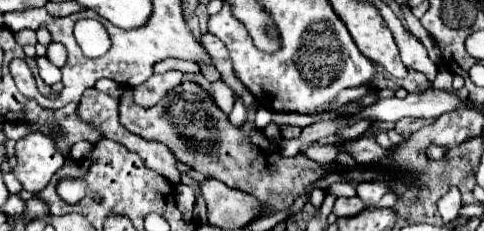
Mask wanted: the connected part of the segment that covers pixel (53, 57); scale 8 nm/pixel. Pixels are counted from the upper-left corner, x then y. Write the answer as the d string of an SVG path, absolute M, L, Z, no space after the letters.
M53 42L53 44L47 48L47 58L49 58L49 62L55 64L57 68L63 68L65 62L67 62L67 50L65 50L61 44L55 44L55 42Z

